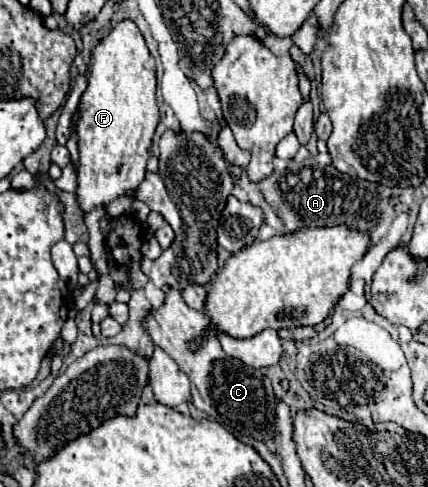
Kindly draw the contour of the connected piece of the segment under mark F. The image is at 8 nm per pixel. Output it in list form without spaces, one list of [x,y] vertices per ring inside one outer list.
[[[120,21],[94,49],[94,59],[88,69],[88,87],[80,99],[80,119],[76,123],[80,167],[78,167],[78,205],[84,213],[96,207],[106,207],[110,201],[132,193],[146,175],[146,161],[150,157],[152,135],[158,125],[158,103],[156,103],[156,73],[150,67],[150,53],[132,21]]]

